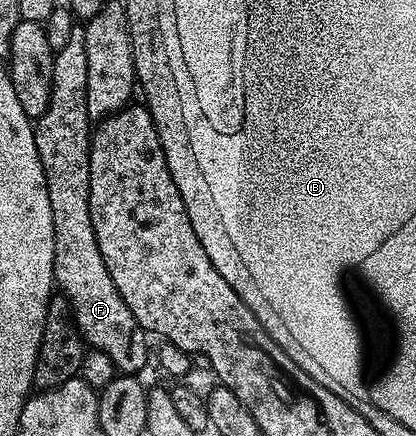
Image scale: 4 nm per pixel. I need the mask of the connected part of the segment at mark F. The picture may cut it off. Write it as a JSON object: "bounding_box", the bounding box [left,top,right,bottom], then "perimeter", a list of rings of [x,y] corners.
{"bounding_box":[34,24,147,375],"perimeter":[[[76,24],[68,44],[54,57],[54,91],[44,116],[36,119],[34,139],[36,152],[40,152],[40,164],[44,168],[44,180],[48,184],[48,200],[52,204],[52,228],[54,229],[54,284],[68,303],[74,326],[87,347],[102,350],[112,360],[115,371],[137,375],[146,366],[147,331],[132,316],[132,308],[124,304],[124,296],[116,292],[108,268],[104,268],[104,256],[96,244],[96,232],[90,215],[90,139],[92,120],[88,116],[88,54],[85,25]]]}

